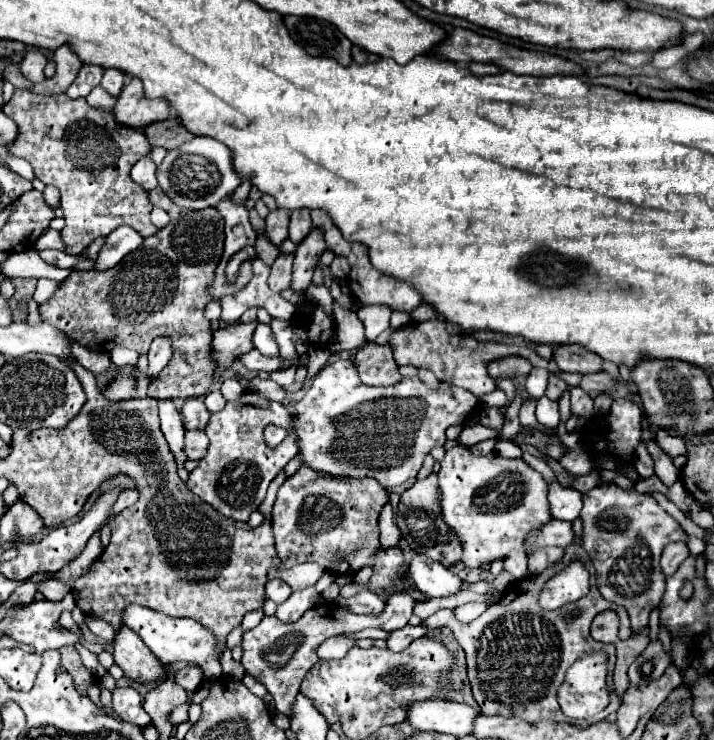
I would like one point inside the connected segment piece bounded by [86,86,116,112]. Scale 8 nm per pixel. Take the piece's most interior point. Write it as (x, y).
(97, 98)

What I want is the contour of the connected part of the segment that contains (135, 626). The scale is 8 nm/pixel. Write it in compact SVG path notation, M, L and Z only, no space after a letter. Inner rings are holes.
M128 604L122 610L122 624L132 628L164 666L172 662L190 662L190 664L198 664L206 672L206 680L214 682L220 678L222 668L218 664L218 656L222 654L222 650L216 648L214 636L206 628L202 628L198 622L190 618L172 618L164 612L144 608L140 604Z

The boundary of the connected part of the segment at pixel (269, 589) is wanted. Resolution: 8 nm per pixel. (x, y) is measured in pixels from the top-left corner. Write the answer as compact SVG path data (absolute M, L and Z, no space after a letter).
M278 576L270 578L264 588L266 588L266 598L274 600L276 604L280 604L282 600L286 600L286 596L290 596L290 592L292 592L292 588L282 578L278 578Z

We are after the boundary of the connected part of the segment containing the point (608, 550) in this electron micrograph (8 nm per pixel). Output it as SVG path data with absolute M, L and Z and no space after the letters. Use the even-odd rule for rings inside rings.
M610 484L592 488L582 496L582 500L582 544L596 566L598 590L608 602L624 606L630 614L632 630L642 632L648 628L650 612L660 604L664 594L664 574L660 570L662 550L670 542L686 540L686 532L648 494L624 492Z

